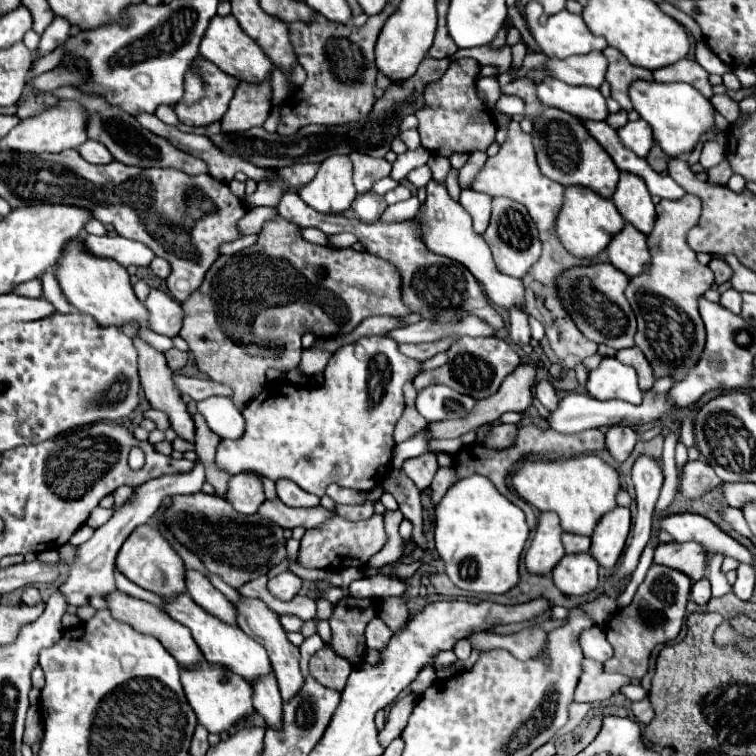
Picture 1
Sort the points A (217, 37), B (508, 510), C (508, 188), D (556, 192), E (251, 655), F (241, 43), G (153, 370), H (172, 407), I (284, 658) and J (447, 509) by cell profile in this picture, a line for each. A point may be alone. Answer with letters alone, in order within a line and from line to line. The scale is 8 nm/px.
A F
B J
C D
E
G H
I

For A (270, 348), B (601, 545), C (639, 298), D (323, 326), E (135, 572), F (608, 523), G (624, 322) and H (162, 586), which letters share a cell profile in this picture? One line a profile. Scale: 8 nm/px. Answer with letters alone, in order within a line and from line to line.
A D
B F
C
E H
G

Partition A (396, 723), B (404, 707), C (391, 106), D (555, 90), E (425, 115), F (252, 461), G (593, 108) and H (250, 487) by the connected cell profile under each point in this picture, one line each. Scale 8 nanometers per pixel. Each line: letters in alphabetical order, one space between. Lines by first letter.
A B
C
D G
E
F
H

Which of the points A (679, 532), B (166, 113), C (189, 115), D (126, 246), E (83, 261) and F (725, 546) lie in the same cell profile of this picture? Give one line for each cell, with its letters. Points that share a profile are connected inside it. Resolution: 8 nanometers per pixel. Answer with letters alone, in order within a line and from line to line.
A F
B
C
D
E

